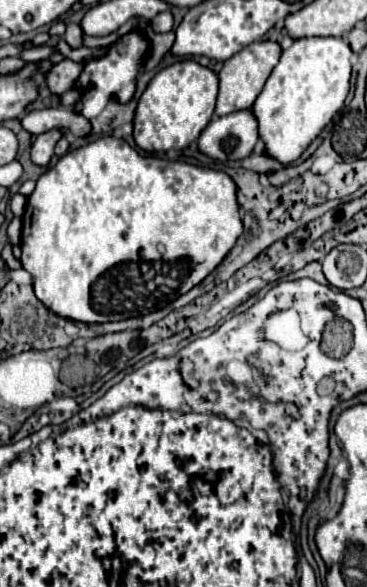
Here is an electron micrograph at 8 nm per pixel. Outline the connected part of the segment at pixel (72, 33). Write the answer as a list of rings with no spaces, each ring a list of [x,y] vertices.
[[[68,24],[66,26],[66,34],[64,34],[64,40],[68,42],[70,48],[80,48],[82,46],[82,38],[84,38],[84,32],[78,24]]]

